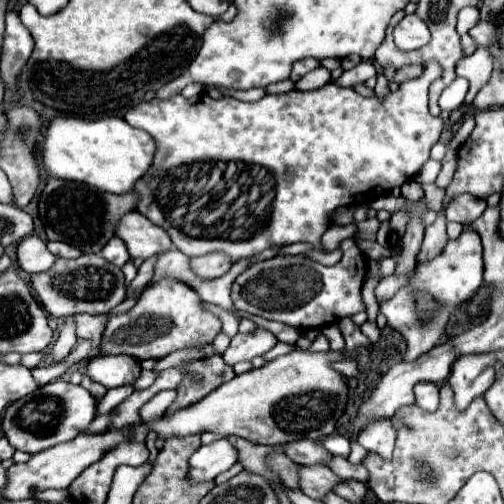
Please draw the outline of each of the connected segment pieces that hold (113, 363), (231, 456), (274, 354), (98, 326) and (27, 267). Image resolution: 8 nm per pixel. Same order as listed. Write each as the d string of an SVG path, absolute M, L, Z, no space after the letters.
M95 356L89 360L85 374L101 382L105 388L119 388L125 384L135 384L141 374L141 362L133 356Z
M219 438L207 446L201 446L189 458L189 482L201 484L215 480L221 472L229 470L237 462L237 450L227 438Z
M277 342L269 352L265 352L263 354L263 360L265 362L269 362L269 360L275 360L275 358L279 358L279 356L283 356L283 354L289 354L293 350L293 346L291 344L285 344L285 342Z
M75 314L77 336L93 342L93 356L97 354L97 338L101 338L101 330L105 328L107 316L91 316L91 314Z
M29 236L29 238L25 238L25 242L19 242L17 256L19 256L21 270L25 270L29 274L47 272L55 262L55 256L47 250L45 242L37 236Z

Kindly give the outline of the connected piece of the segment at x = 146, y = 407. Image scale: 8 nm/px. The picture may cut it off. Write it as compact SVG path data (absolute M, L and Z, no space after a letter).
M163 390L163 392L157 392L149 402L145 402L145 404L139 408L141 420L149 422L149 418L157 418L157 416L165 414L165 410L167 410L169 404L173 402L173 398L175 398L175 390Z

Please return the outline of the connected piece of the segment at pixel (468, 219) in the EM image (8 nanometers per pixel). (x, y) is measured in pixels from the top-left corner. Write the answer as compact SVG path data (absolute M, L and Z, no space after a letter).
M467 194L467 196L455 198L455 200L449 204L445 216L447 216L447 220L451 220L451 222L471 224L473 220L477 220L477 218L485 212L485 208L487 208L487 202L485 202L485 200L477 202L477 198L469 198L469 194Z

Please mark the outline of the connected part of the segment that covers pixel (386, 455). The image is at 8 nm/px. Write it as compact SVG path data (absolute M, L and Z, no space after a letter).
M381 420L373 422L373 426L367 426L357 440L367 452L379 454L383 460L391 460L393 454L393 444L395 444L395 430L391 420Z

